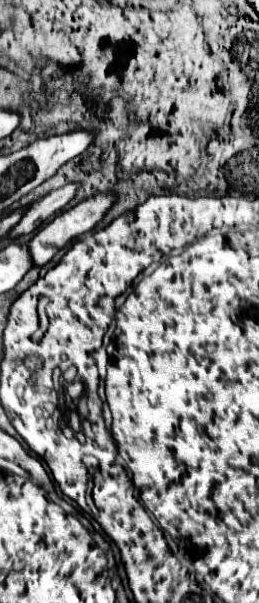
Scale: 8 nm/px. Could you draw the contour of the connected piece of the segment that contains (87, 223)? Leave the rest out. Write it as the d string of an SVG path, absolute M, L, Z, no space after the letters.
M98 193L98 195L90 197L90 199L74 205L72 209L62 211L60 215L56 215L56 219L54 219L52 223L48 223L44 229L40 229L40 231L26 243L26 247L28 247L28 251L30 251L30 257L32 257L32 265L34 265L34 267L46 265L64 245L68 245L68 243L74 241L76 237L92 231L92 229L96 227L96 221L100 221L100 219L104 217L104 213L112 207L114 201L116 201L116 197L114 197L112 193Z

